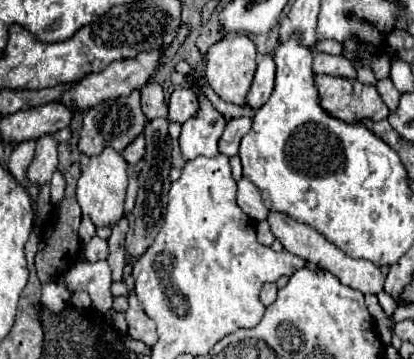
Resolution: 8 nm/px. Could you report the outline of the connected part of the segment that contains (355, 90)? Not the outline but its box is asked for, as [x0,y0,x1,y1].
[316,76,390,122]

